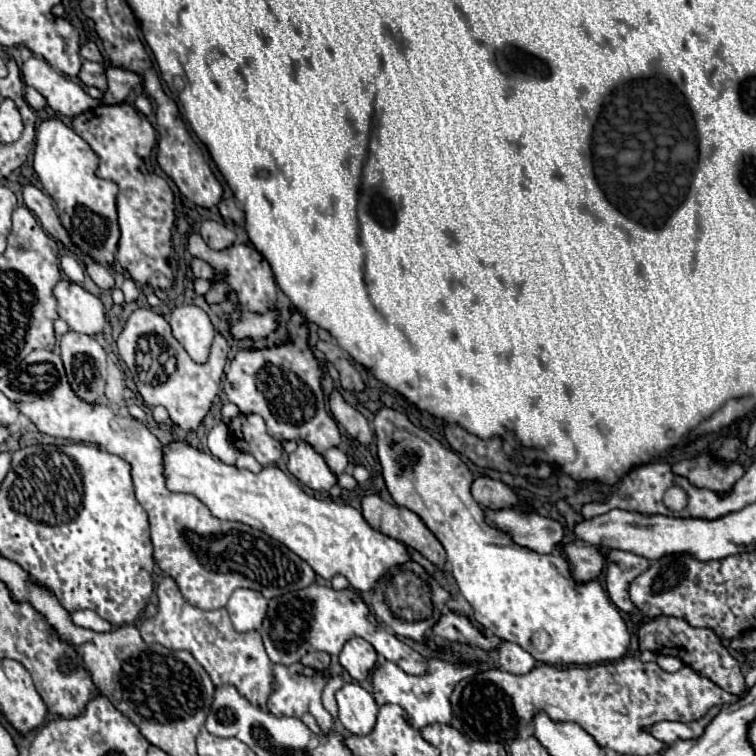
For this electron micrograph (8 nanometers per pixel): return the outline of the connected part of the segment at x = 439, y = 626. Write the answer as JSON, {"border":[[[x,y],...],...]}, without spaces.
{"border":[[[442,612],[440,620],[432,626],[430,630],[432,636],[438,638],[446,638],[450,642],[460,642],[460,644],[468,644],[468,646],[478,646],[484,650],[494,650],[500,642],[500,638],[496,636],[486,636],[480,634],[466,616],[458,616],[454,612]]]}

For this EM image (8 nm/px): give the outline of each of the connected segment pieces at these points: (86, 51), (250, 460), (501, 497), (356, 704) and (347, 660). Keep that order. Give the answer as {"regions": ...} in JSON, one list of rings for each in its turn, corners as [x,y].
{"regions":[[[[94,42],[84,44],[80,52],[82,52],[82,58],[86,58],[86,60],[92,60],[92,62],[102,62],[102,54],[100,54],[100,50],[98,50],[98,46],[96,46]]],[[[240,454],[236,466],[238,466],[238,468],[246,468],[246,470],[250,470],[250,472],[260,472],[260,470],[262,470],[262,466],[260,466],[260,464],[256,462],[256,458],[250,456],[250,454]]],[[[478,476],[472,482],[470,492],[482,508],[500,510],[500,508],[512,508],[520,504],[520,498],[506,484],[502,484],[500,480],[492,480],[488,476]]],[[[346,682],[336,692],[336,702],[340,706],[338,720],[352,734],[368,734],[374,728],[378,706],[370,692],[366,692],[358,682]]],[[[350,638],[342,652],[340,652],[340,664],[348,670],[348,674],[354,680],[364,680],[376,666],[376,650],[370,642],[364,638]]]]}

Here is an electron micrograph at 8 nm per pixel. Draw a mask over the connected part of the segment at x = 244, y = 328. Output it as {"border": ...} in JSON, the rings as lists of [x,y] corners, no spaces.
{"border":[[[242,310],[242,318],[232,324],[232,336],[234,338],[266,338],[268,332],[276,330],[274,312],[266,314],[252,314],[248,310]]]}

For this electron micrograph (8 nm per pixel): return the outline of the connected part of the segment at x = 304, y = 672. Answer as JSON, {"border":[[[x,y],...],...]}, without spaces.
{"border":[[[300,662],[294,664],[294,666],[278,666],[274,664],[274,676],[272,676],[272,692],[270,692],[270,698],[268,698],[268,712],[274,714],[276,718],[282,718],[282,716],[296,716],[300,718],[302,714],[312,714],[320,726],[322,732],[330,730],[332,728],[332,716],[324,710],[322,706],[322,700],[320,700],[320,694],[322,694],[322,688],[326,686],[326,674],[320,672],[320,670],[314,670],[314,668],[308,668],[308,666],[302,666]]]}

